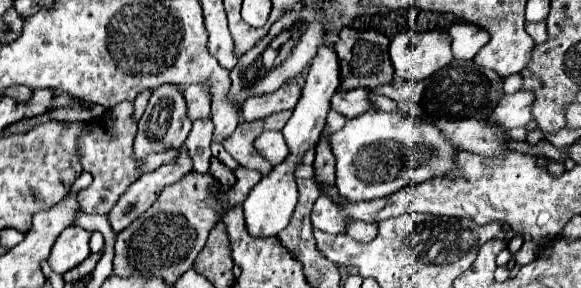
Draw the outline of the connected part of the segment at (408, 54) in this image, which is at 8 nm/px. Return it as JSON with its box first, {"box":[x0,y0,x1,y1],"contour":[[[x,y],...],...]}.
{"box":[390,32,450,82],"contour":[[[400,32],[390,42],[390,60],[394,74],[408,82],[418,82],[450,64],[450,36],[448,32]]]}

